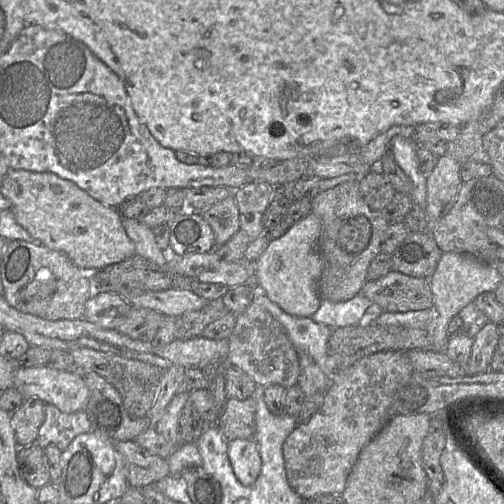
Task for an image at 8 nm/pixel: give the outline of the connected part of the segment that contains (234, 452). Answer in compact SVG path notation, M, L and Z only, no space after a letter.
M236 439L228 442L228 458L237 480L251 486L261 471L261 457L254 439Z

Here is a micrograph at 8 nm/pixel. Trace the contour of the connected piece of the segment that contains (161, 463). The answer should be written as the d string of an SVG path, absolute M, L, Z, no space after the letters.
M116 441L114 446L123 458L129 486L141 488L169 475L167 459L145 450L136 442Z

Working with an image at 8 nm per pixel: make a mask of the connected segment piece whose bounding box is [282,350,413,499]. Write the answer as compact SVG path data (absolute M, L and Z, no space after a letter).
M387 350L363 357L349 368L341 369L333 375L321 408L307 423L296 425L282 448L288 483L302 499L322 493L343 493L361 450L396 415L393 396L412 375L413 367L406 351L399 350Z

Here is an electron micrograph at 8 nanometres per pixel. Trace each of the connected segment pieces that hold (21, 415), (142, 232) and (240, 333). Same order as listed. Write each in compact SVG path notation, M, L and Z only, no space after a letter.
M25 398L22 405L11 413L15 439L19 447L35 443L39 428L45 419L45 403L39 398Z
M123 218L122 224L128 237L135 245L137 255L159 266L166 266L167 253L158 247L152 228L148 227L142 221L130 218Z
M252 302L244 312L236 316L228 343L229 364L242 369L257 385L265 387L277 384L284 388L297 385L300 373L298 353L281 324L262 306Z

